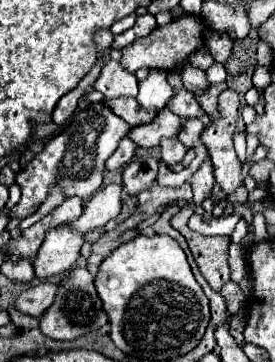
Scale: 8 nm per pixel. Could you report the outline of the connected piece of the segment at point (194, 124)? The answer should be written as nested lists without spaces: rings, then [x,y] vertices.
[[[184,119],[178,139],[186,145],[186,147],[194,147],[200,141],[200,133],[204,129],[204,123],[200,119]]]

